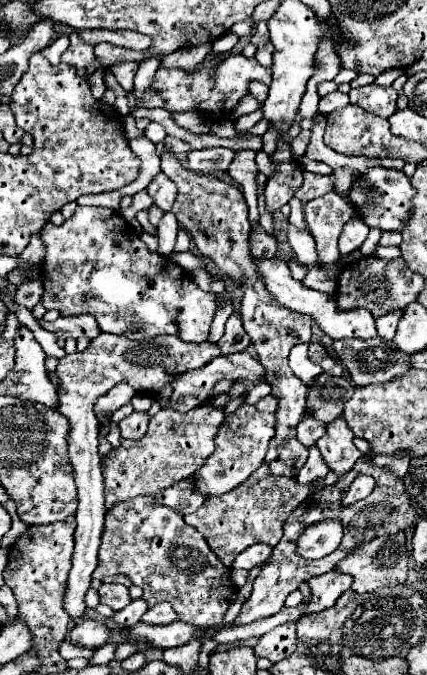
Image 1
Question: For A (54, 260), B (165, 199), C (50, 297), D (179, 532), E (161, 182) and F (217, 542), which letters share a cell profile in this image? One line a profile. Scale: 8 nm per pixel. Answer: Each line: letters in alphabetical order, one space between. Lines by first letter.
A C
B E
D
F

